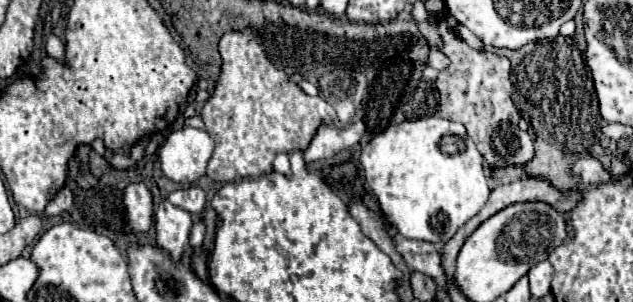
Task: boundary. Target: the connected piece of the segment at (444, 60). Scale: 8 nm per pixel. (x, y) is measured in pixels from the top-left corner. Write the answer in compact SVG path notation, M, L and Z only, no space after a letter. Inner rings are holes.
M433 47L429 53L429 65L441 71L441 69L447 69L451 65L451 61L449 61L449 57L445 57L445 53L441 53L437 47Z

